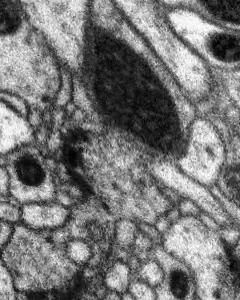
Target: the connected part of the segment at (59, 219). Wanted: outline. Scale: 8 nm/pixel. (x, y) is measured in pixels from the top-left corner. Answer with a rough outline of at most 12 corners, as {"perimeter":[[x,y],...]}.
{"perimeter":[[57,201],[21,204],[20,223],[61,228],[68,208]]}

